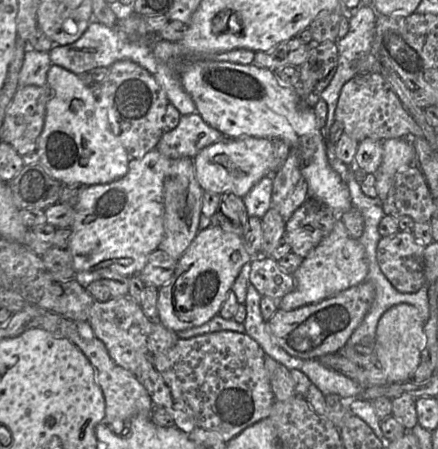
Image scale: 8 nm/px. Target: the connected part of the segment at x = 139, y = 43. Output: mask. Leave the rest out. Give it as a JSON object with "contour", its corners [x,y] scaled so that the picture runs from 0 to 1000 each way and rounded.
{"contour":[[[210,47],[178,89],[158,100],[123,100],[112,125],[121,145],[139,147],[174,167],[226,149],[249,151],[274,134],[297,134],[333,154],[356,176],[379,205],[386,229],[404,241],[413,256],[450,252],[441,220],[411,180],[411,149],[432,134],[416,134],[416,107],[406,94],[363,85],[295,85],[272,73],[265,62]]]}

